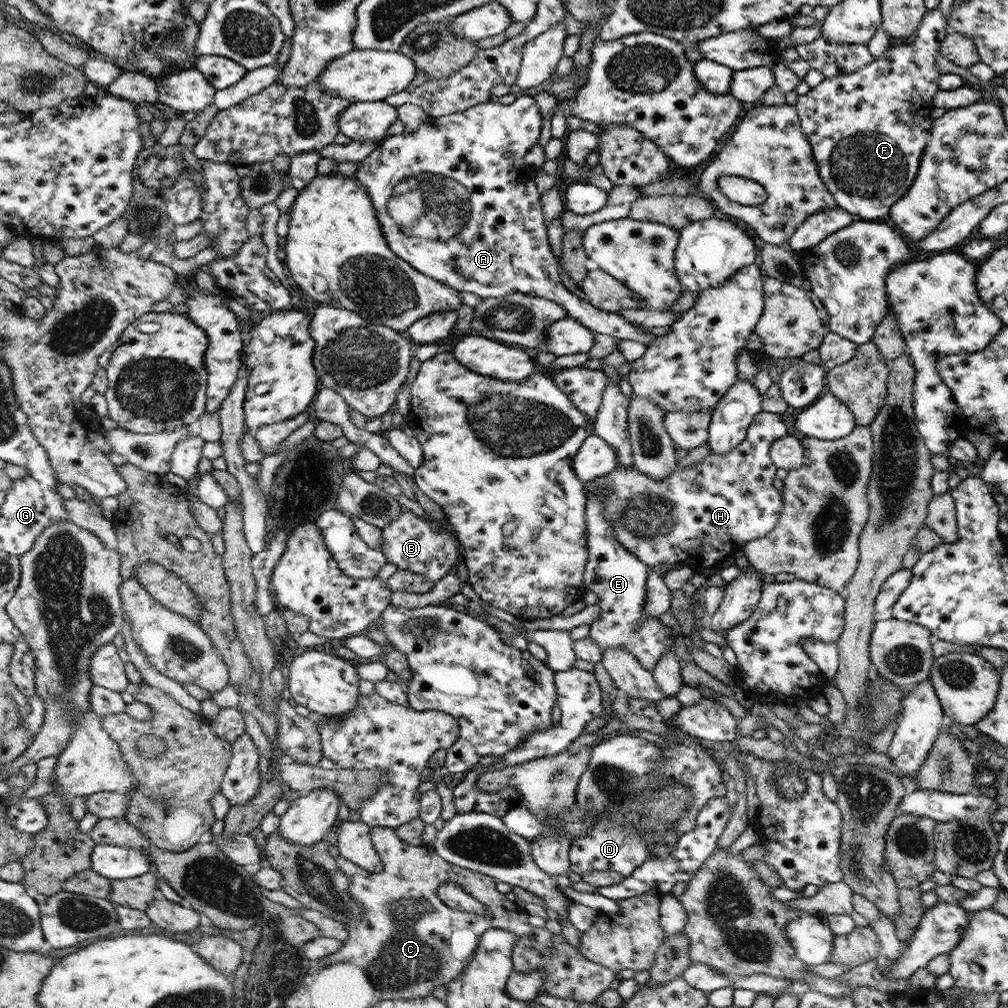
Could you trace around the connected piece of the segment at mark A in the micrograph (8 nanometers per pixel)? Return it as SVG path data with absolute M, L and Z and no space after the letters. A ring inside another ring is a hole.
M519 94L517 99L509 105L502 104L496 100L488 103L480 103L475 107L467 108L466 111L455 112L451 115L441 117L431 117L426 122L421 124L416 132L402 133L395 136L390 136L384 139L381 144L371 152L365 160L359 163L360 168L354 174L354 178L359 180L364 188L371 194L372 202L375 202L376 213L379 214L378 219L384 228L384 235L388 240L390 247L398 253L400 257L408 262L412 268L419 270L420 273L427 274L428 277L436 278L436 281L444 282L450 285L458 292L472 292L480 298L498 298L502 295L510 295L511 292L518 291L540 298L556 301L567 309L567 316L580 321L586 325L594 333L608 334L615 339L620 340L635 340L648 346L653 343L654 337L648 335L647 328L642 325L634 325L626 321L622 315L613 312L606 312L592 306L588 300L582 300L566 287L563 282L562 274L559 270L559 260L555 256L554 249L549 239L550 226L546 223L545 210L540 208L540 196L538 190L534 186L534 168L528 166L524 162L526 152L538 142L540 138L540 126L542 126L542 116L540 110L534 102L532 95Z

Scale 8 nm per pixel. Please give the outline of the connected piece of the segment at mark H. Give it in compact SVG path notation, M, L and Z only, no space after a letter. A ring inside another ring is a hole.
M770 412L756 414L748 426L745 439L728 454L706 456L694 467L675 468L673 473L661 480L647 476L634 466L617 466L604 477L597 477L584 482L588 495L600 493L605 504L607 516L616 538L631 550L649 568L658 567L661 575L681 566L688 566L694 573L713 572L726 558L732 559L738 542L752 542L770 534L778 526L779 516L783 510L783 496L772 486L776 476L776 467L771 460L770 448L775 440L788 435L788 426L781 416Z

